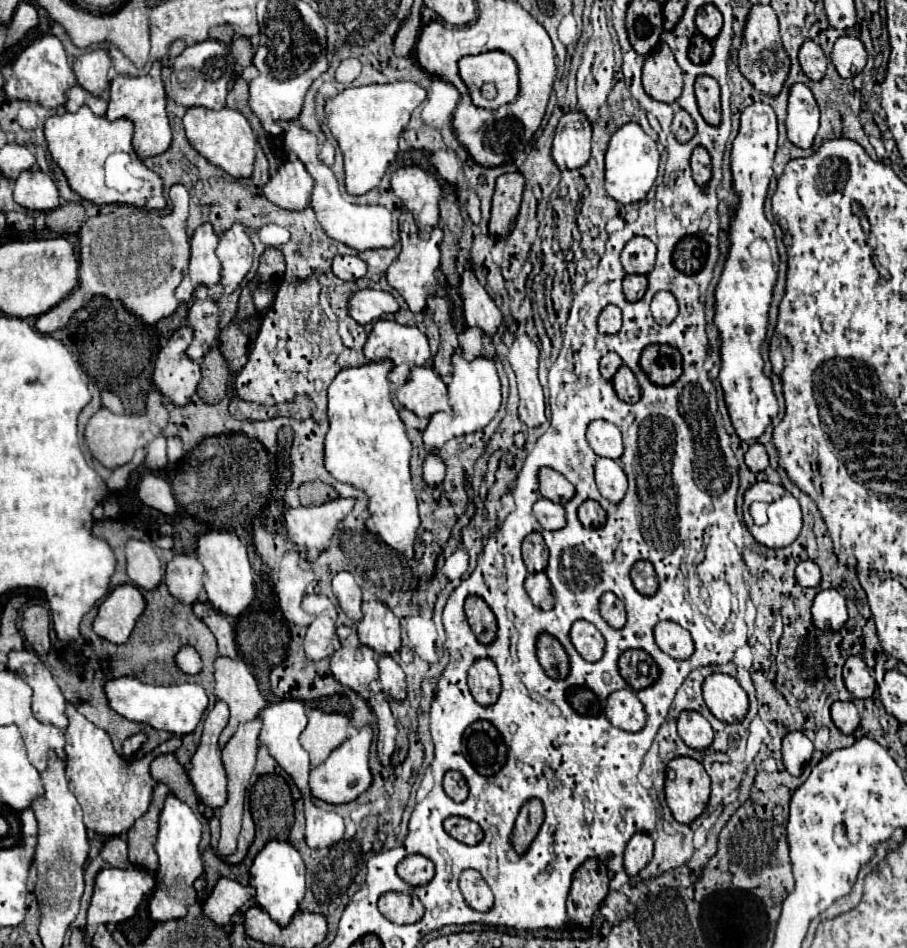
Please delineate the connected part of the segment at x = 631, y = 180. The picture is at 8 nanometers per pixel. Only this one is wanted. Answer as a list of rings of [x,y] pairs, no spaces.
[[[629,122],[621,126],[609,142],[607,154],[605,154],[605,190],[607,194],[621,202],[621,204],[635,204],[651,190],[655,178],[657,178],[657,166],[659,166],[659,152],[657,142],[649,138],[643,128],[637,122]]]

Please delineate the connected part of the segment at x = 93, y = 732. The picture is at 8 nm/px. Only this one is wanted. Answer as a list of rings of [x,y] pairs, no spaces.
[[[67,702],[65,714],[69,718],[69,726],[65,730],[67,780],[71,792],[83,808],[83,822],[87,830],[97,832],[101,836],[119,836],[127,832],[133,826],[133,822],[141,818],[149,808],[151,790],[155,786],[155,780],[149,774],[151,760],[159,754],[175,752],[181,746],[181,738],[173,736],[143,758],[127,760],[115,752],[107,730],[97,728],[93,722],[89,722],[83,714],[77,712],[75,702]]]

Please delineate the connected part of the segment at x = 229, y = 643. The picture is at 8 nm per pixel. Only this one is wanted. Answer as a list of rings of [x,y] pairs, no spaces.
[[[205,604],[205,606],[201,606],[199,618],[207,624],[207,628],[217,638],[219,654],[229,656],[229,658],[237,658],[237,648],[235,648],[235,640],[233,640],[233,628],[227,622],[227,616],[221,614],[217,608],[213,608],[211,604]]]

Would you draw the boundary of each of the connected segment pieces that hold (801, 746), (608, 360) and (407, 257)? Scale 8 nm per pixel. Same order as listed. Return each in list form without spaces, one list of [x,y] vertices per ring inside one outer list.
[[[787,732],[783,738],[783,766],[789,774],[801,776],[805,764],[811,760],[813,742],[803,732]]]
[[[613,352],[605,354],[605,356],[601,358],[601,362],[599,362],[601,376],[603,376],[605,380],[611,380],[611,378],[613,378],[613,374],[619,370],[619,366],[621,366],[621,364],[623,364],[623,362],[621,362],[621,356],[619,356],[619,354],[613,354]]]
[[[403,212],[399,218],[399,236],[401,236],[401,254],[397,256],[397,260],[389,266],[387,270],[387,282],[391,284],[391,288],[395,288],[405,302],[409,304],[411,312],[423,312],[427,306],[427,298],[435,296],[437,290],[437,280],[435,280],[435,270],[439,268],[439,246],[441,246],[441,238],[443,232],[439,228],[435,228],[431,232],[429,240],[421,240],[417,234],[417,226],[413,220],[413,214]]]

